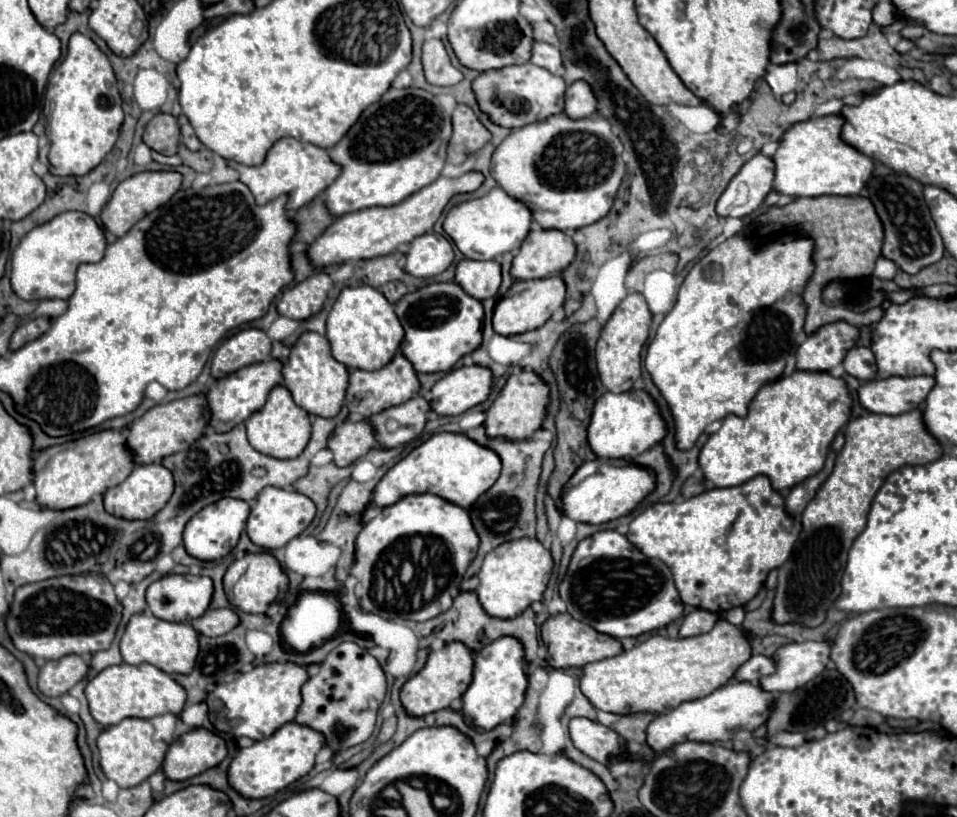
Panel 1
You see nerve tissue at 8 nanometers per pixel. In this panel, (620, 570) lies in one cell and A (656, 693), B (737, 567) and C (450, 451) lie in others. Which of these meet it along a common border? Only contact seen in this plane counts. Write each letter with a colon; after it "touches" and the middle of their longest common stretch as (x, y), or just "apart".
A: touches (653, 632)
B: touches (659, 560)
C: apart

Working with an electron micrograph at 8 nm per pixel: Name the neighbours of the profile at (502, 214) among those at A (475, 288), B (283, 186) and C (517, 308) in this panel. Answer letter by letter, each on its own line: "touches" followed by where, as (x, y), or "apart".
A: touches (481, 260)
B: apart
C: apart

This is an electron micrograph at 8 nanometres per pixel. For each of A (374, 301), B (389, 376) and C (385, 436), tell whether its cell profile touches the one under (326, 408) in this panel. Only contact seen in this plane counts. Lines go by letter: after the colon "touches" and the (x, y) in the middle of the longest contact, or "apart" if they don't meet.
A: touches (333, 356)
B: touches (347, 386)
C: apart

